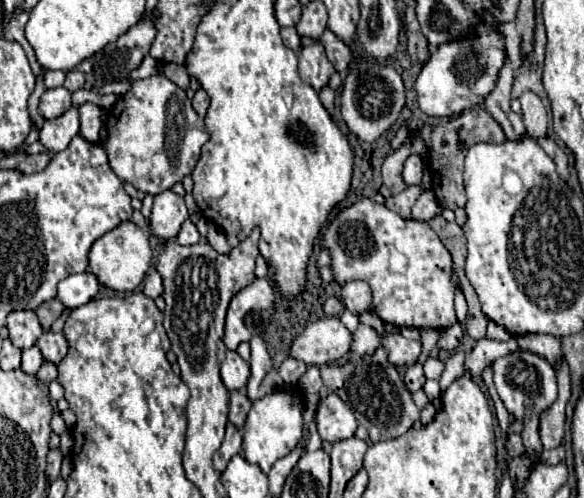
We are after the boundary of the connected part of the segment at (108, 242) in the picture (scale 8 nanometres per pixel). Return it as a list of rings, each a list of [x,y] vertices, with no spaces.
[[[134,222],[118,224],[114,230],[98,238],[90,250],[90,270],[104,286],[118,292],[132,292],[136,286],[140,286],[150,264],[152,264],[152,246],[148,240],[148,232],[140,230]]]

